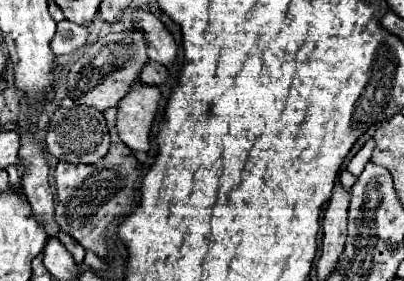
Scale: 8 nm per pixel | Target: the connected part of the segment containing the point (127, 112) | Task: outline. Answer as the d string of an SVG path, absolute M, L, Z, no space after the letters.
M134 81L130 91L120 99L116 129L124 145L128 145L132 151L150 149L150 127L158 111L158 101L160 89L140 81Z

